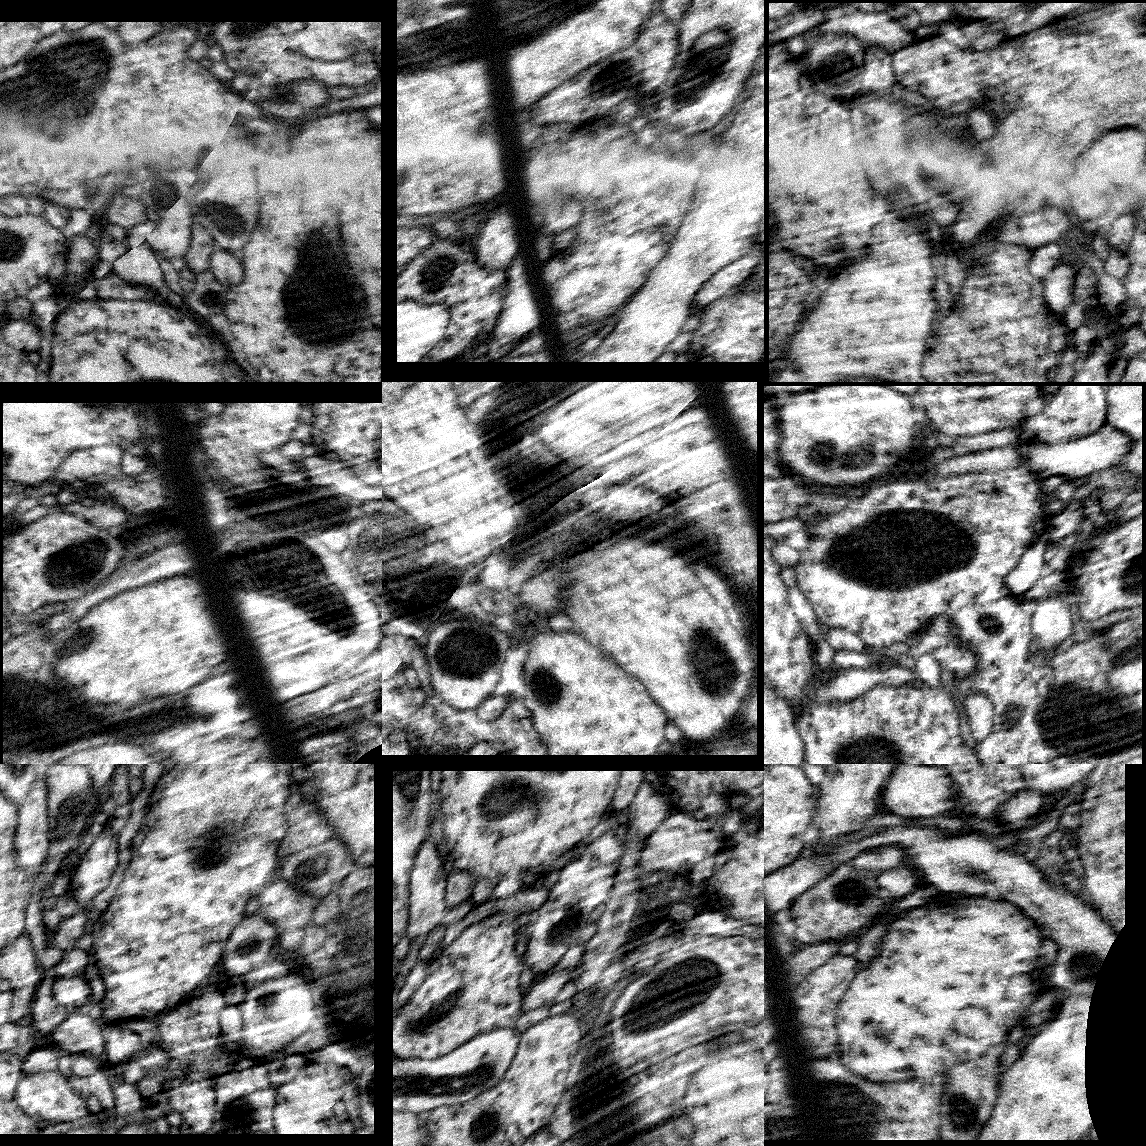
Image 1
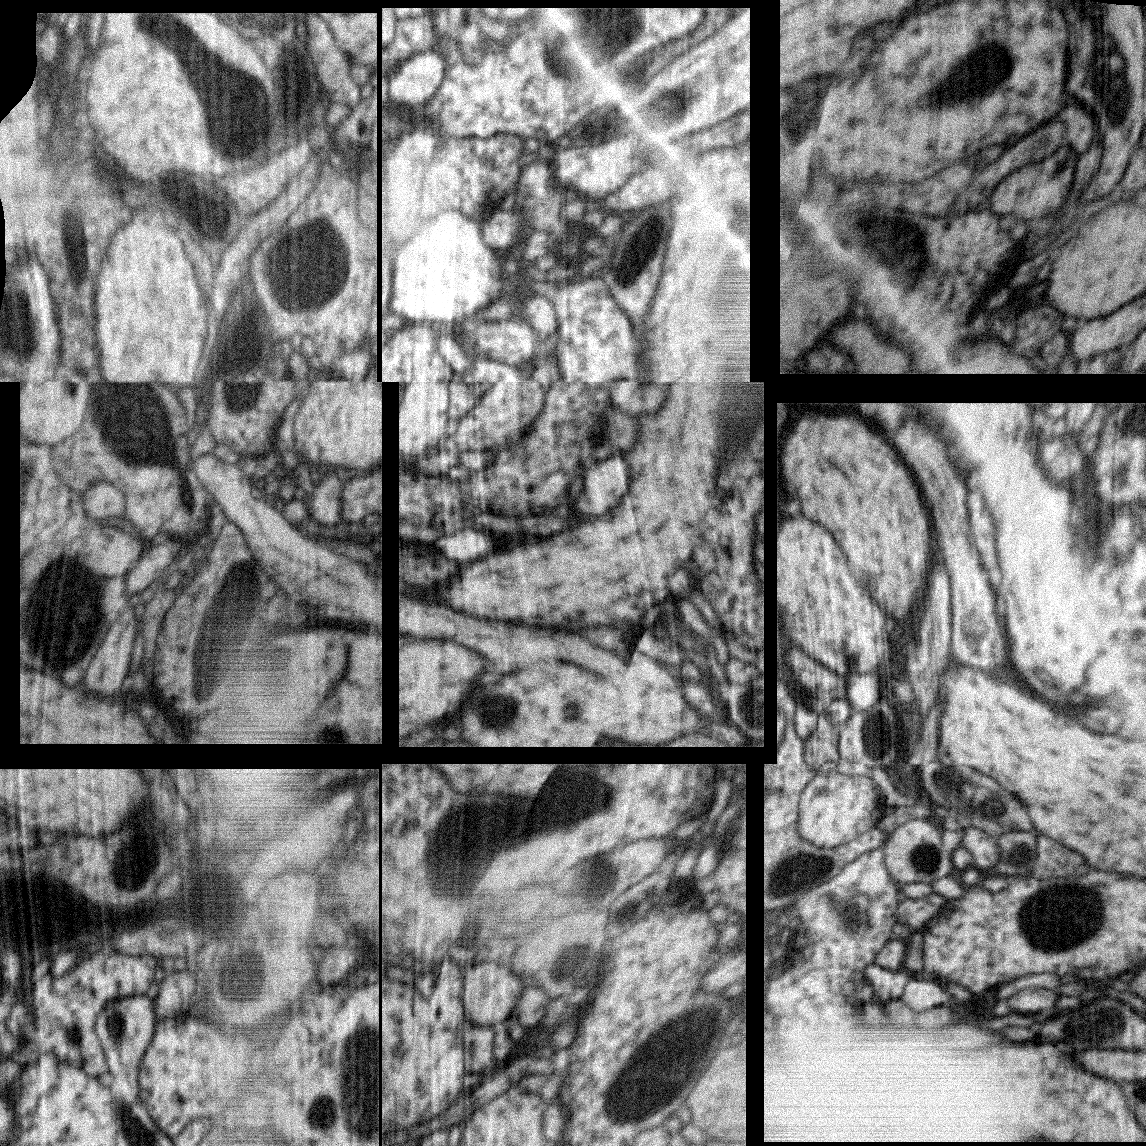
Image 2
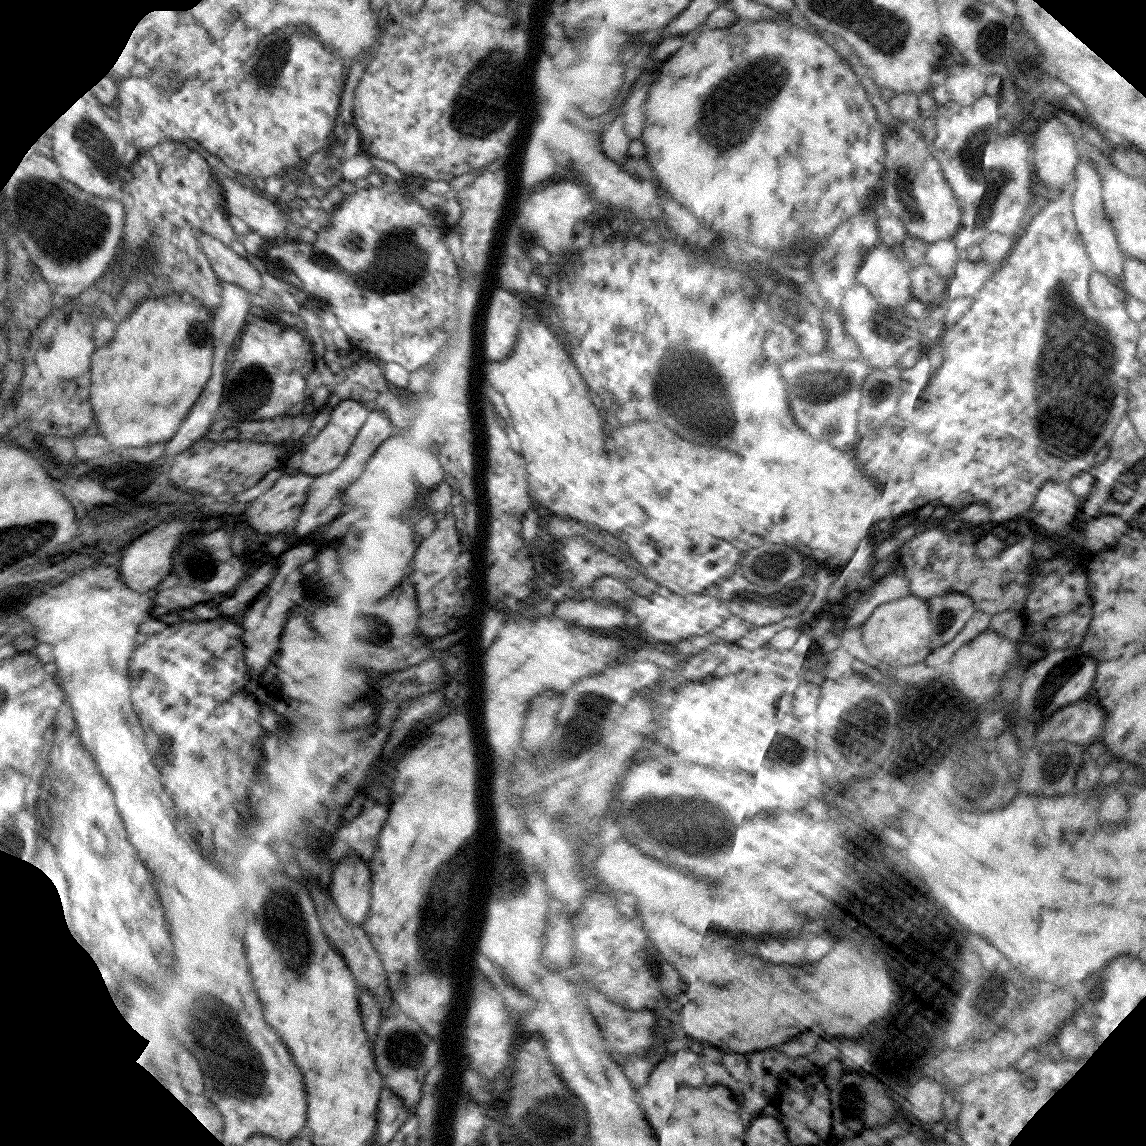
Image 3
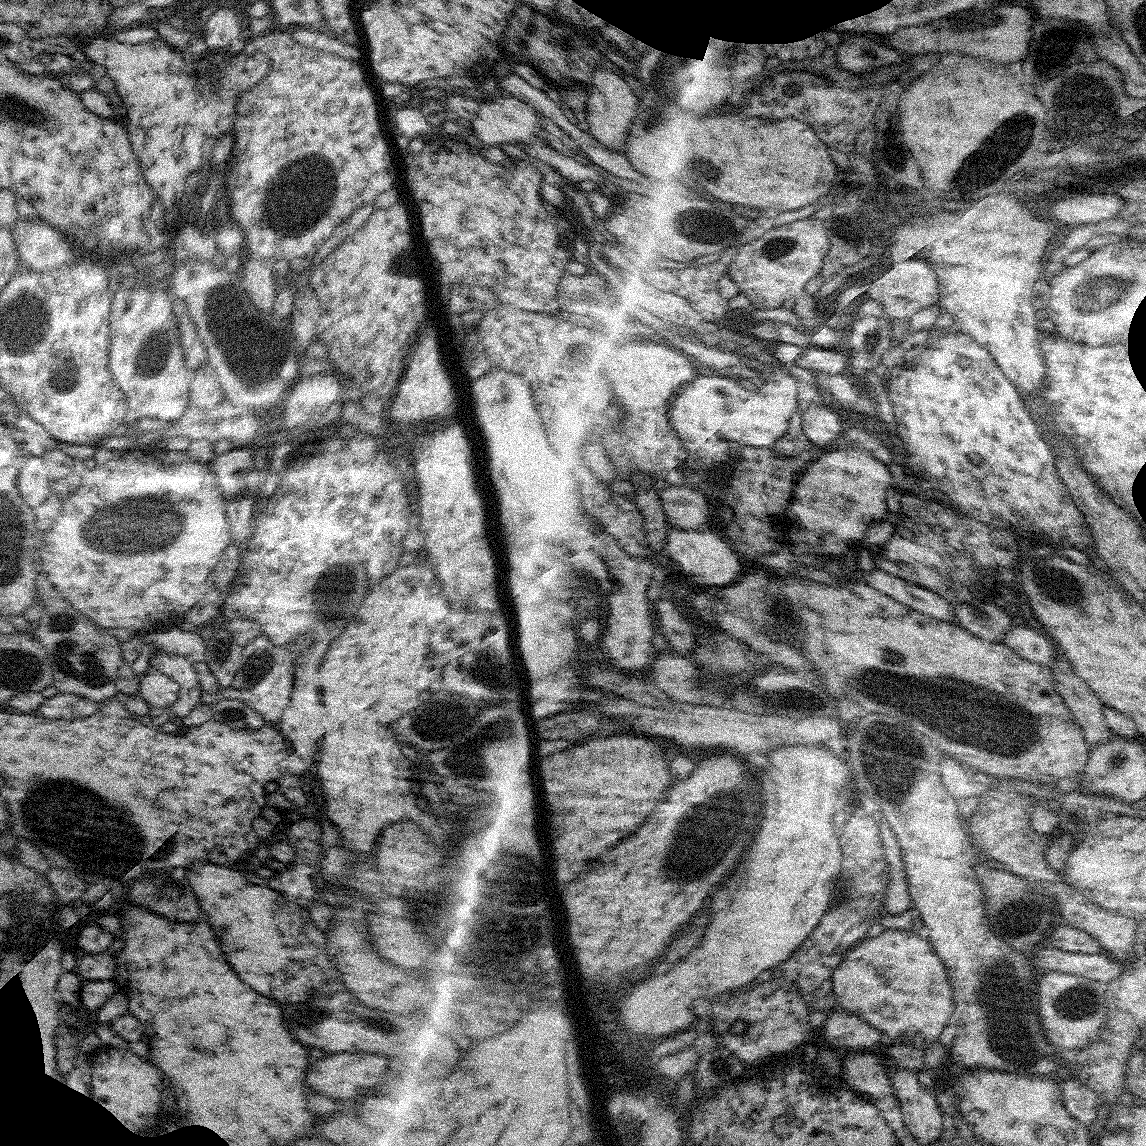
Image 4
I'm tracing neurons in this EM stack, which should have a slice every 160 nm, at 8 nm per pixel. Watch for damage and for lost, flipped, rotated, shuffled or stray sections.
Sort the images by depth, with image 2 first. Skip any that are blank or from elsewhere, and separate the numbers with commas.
2, 1, 3, 4

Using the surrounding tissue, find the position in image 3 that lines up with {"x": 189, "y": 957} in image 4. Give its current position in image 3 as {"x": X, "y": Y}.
{"x": 1126, "y": 565}

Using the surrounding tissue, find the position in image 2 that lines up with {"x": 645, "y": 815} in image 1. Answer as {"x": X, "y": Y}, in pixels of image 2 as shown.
{"x": 316, "y": 933}

